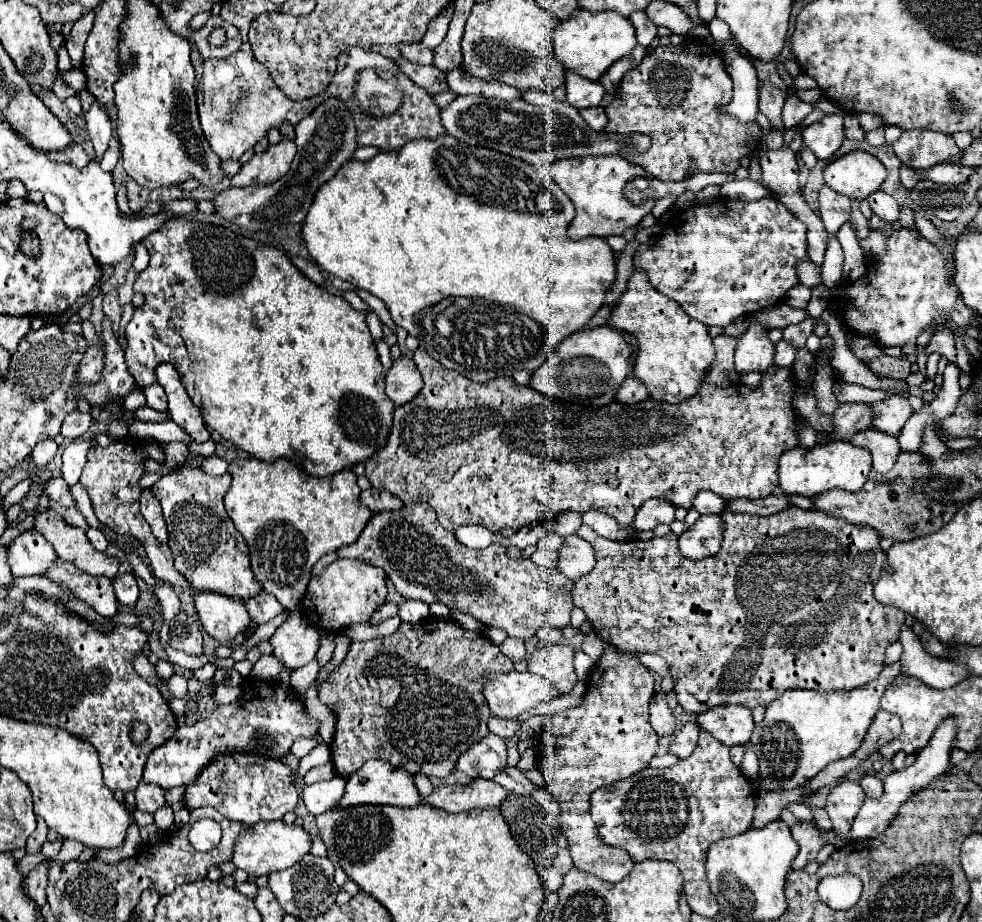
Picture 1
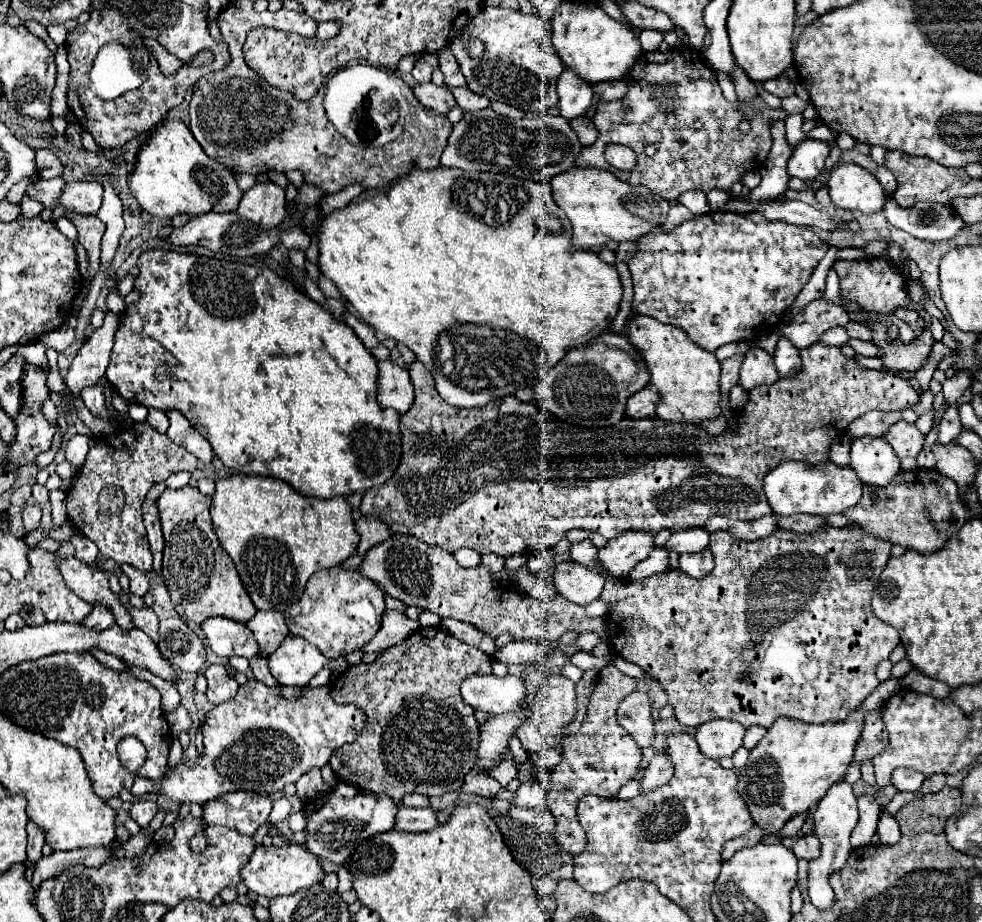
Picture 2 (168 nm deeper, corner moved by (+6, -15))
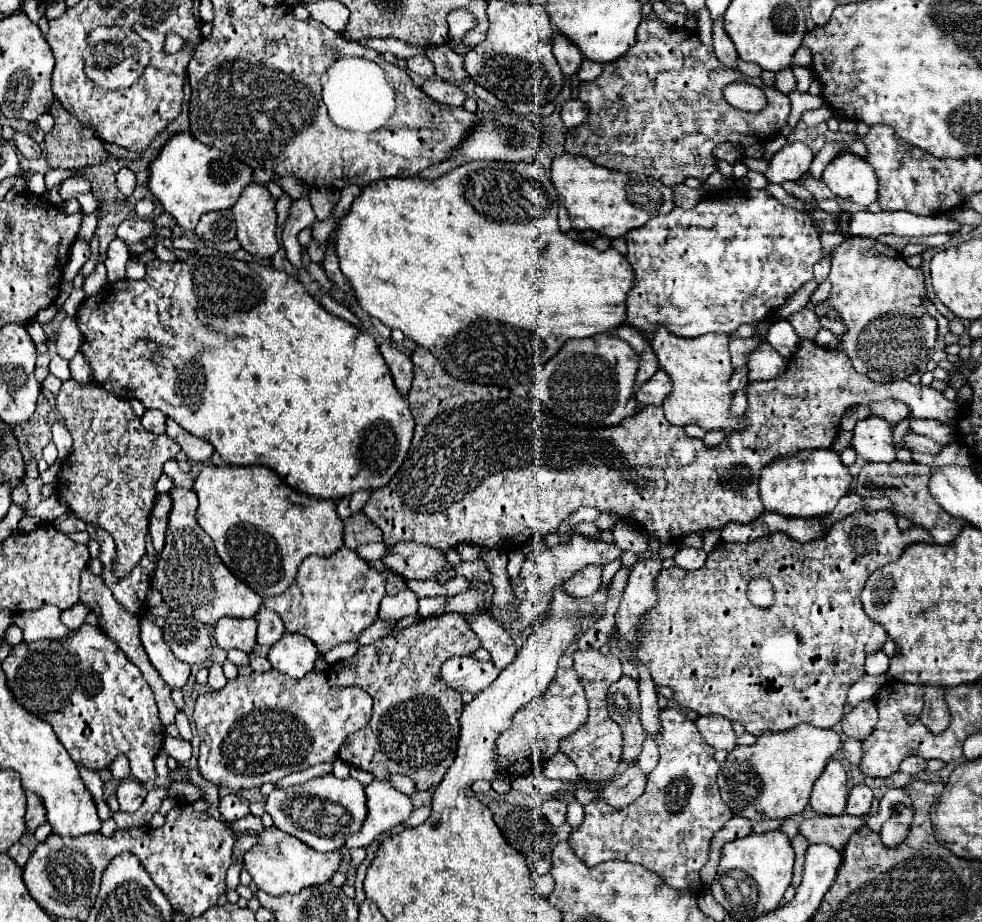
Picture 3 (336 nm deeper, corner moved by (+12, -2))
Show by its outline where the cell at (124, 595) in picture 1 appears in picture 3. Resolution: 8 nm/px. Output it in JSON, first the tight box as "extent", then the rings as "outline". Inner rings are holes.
{"extent":[62,603,88,631],"outline":[[[78,603],[76,607],[70,607],[68,611],[62,613],[62,623],[64,623],[70,631],[76,631],[76,629],[82,625],[82,621],[84,621],[86,615],[88,615],[88,607],[84,607],[82,603]]]}

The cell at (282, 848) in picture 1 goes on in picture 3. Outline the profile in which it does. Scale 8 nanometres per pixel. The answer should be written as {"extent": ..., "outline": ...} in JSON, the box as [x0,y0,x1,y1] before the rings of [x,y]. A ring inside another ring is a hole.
{"extent":[244,827,342,897],"outline":[[[270,827],[258,833],[258,843],[244,855],[244,869],[252,875],[258,889],[266,891],[272,897],[280,897],[284,893],[300,893],[304,887],[314,887],[320,883],[326,883],[332,879],[332,875],[338,871],[342,863],[342,853],[318,853],[312,851],[306,843],[300,839]]]}

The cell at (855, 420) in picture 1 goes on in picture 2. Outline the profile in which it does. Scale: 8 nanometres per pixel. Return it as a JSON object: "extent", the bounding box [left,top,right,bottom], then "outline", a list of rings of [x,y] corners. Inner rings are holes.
{"extent":[846,412,900,440],"outline":[[[866,412],[858,420],[854,420],[848,428],[846,434],[854,440],[860,436],[884,436],[888,426],[900,420],[900,412]]]}

